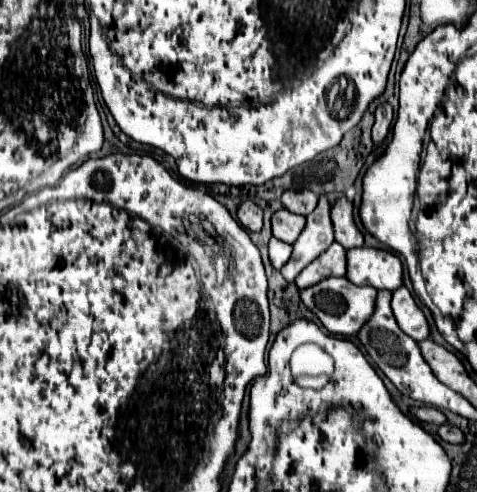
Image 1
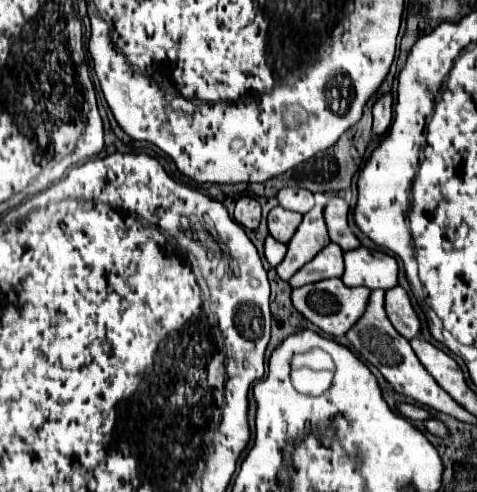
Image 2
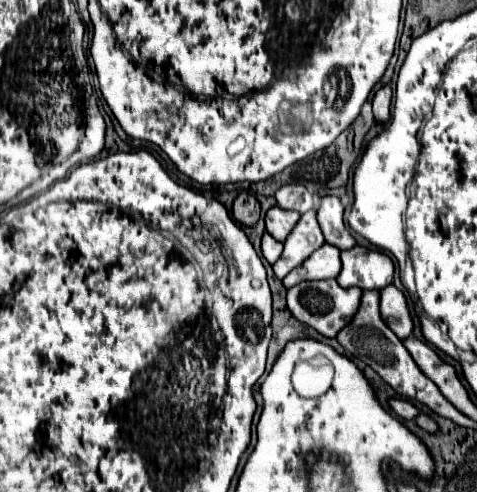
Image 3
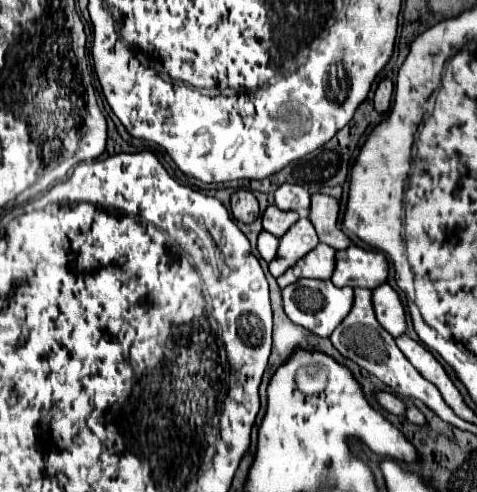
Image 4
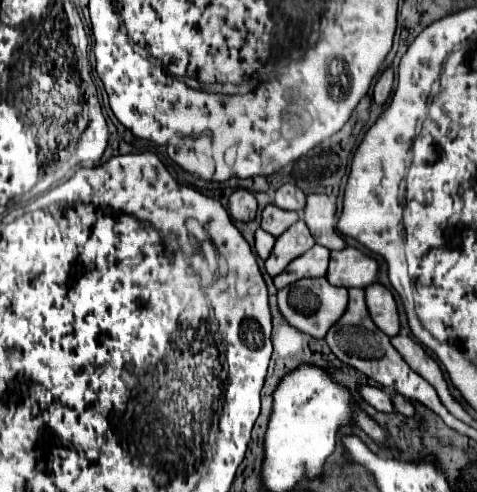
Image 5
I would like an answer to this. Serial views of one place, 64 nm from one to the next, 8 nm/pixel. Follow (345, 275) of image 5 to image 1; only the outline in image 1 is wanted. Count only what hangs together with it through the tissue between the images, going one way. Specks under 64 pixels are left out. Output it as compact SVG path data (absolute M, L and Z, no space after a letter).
M362 246L362 248L350 248L348 250L348 280L352 280L358 286L372 286L376 290L396 290L404 284L404 268L400 258L390 252L390 250L382 250L382 248L370 248L370 246Z

